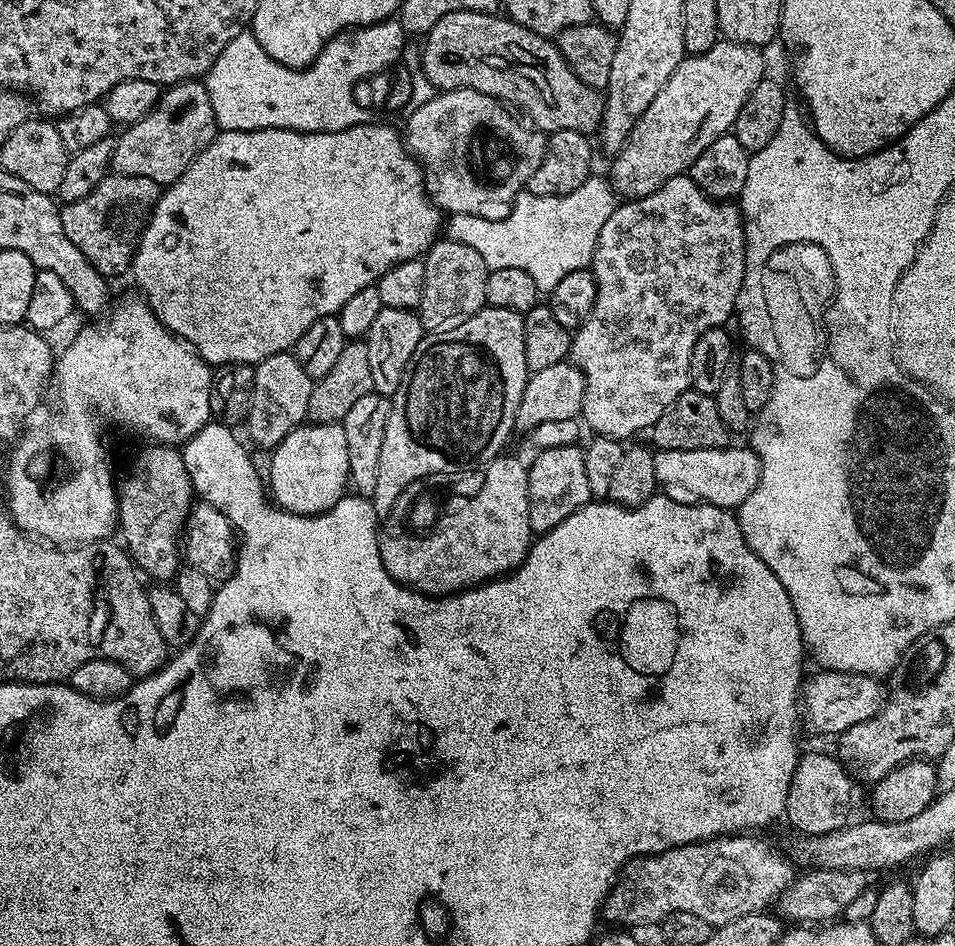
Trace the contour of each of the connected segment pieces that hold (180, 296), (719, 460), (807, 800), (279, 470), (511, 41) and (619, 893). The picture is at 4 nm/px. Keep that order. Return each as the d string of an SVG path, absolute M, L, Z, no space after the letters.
M365 122L341 132L295 132L281 128L253 132L221 131L210 146L200 151L194 163L161 191L160 201L153 208L133 251L130 276L136 279L139 295L147 300L152 313L175 336L192 345L209 366L255 366L270 358L270 354L295 349L298 338L302 338L318 318L337 315L353 294L375 284L394 266L423 257L441 232L442 213L426 195L424 169L405 148L401 133L397 129L395 132L388 124Z
M729 446L727 448L715 448L714 450L659 450L654 455L654 474L656 475L657 485L662 489L663 495L670 497L674 502L679 504L712 504L716 508L736 510L739 509L742 502L746 502L746 498L750 498L750 494L760 483L760 459L748 446L744 446L744 448Z
M805 751L790 782L788 800L784 803L786 820L804 836L821 836L843 828L852 812L852 780L849 769L835 755Z
M305 422L286 434L280 445L271 449L271 453L270 478L266 484L270 489L271 499L287 512L299 516L316 516L333 508L346 495L350 481L343 423Z
M470 10L447 12L438 18L438 22L434 22L423 40L424 53L420 56L420 64L424 67L425 78L433 84L433 89L449 92L469 88L490 94L490 98L500 100L513 109L521 108L531 127L545 134L558 130L592 134L599 129L600 119L604 117L604 96L597 89L586 86L578 74L574 74L566 58L562 58L559 48L549 37L534 34L534 30L526 30L526 26L509 20L507 15Z
M759 835L718 836L714 840L700 840L696 844L683 844L653 856L638 856L629 860L604 901L603 919L608 919L612 926L631 926L642 922L659 924L675 912L685 912L694 914L694 918L702 918L702 922L719 926L751 912L771 909L791 886L794 871L791 862L770 841L759 840L756 836Z

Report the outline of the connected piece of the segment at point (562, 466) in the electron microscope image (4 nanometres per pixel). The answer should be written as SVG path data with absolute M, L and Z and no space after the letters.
M554 446L554 450L542 450L533 455L531 464L527 465L530 482L530 526L533 533L543 534L554 530L558 522L566 522L570 514L574 514L582 506L593 499L590 485L586 479L584 448L570 446Z

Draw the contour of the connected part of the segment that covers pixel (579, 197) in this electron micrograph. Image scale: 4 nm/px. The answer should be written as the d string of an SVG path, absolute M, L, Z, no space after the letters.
M589 178L578 186L578 190L570 190L570 194L561 196L535 196L525 190L512 203L510 214L501 220L478 218L474 214L449 215L447 239L478 250L482 262L486 262L490 270L526 270L526 274L534 278L534 286L538 286L540 293L550 294L566 274L574 274L574 270L591 265L598 234L602 234L606 218L610 218L618 207L616 189L607 179L596 179Z

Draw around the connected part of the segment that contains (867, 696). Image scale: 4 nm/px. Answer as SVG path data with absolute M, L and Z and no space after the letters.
M816 670L803 681L798 697L798 712L802 724L820 736L839 737L850 726L858 726L858 722L866 722L884 707L886 691L879 679L866 674L853 672L833 672Z

